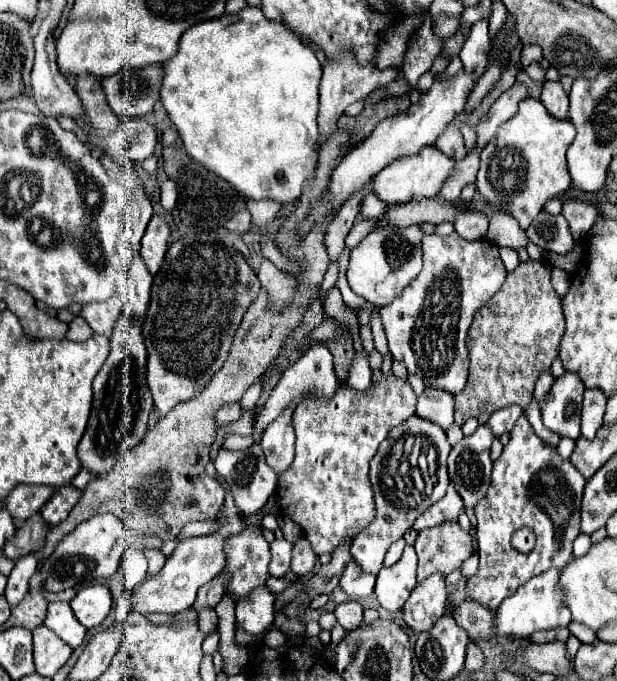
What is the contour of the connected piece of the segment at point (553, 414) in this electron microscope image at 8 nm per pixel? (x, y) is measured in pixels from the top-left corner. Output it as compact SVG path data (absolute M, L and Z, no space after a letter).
M566 371L562 377L558 377L552 385L552 389L546 393L546 397L540 403L542 423L570 439L580 437L580 413L582 413L582 395L584 395L584 383L576 373Z

